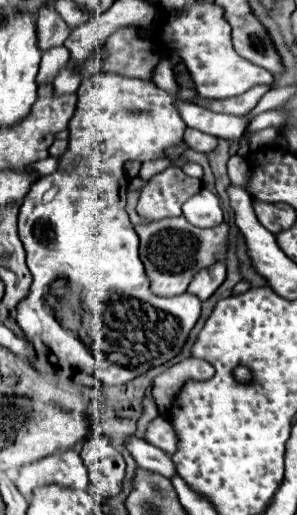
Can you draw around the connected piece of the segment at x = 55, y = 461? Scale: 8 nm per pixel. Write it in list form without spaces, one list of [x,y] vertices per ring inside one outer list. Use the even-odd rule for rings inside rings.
[[[76,450],[56,452],[52,456],[46,456],[34,464],[20,468],[16,486],[26,498],[32,496],[34,488],[46,484],[60,484],[64,488],[86,490],[88,474],[80,454]]]

